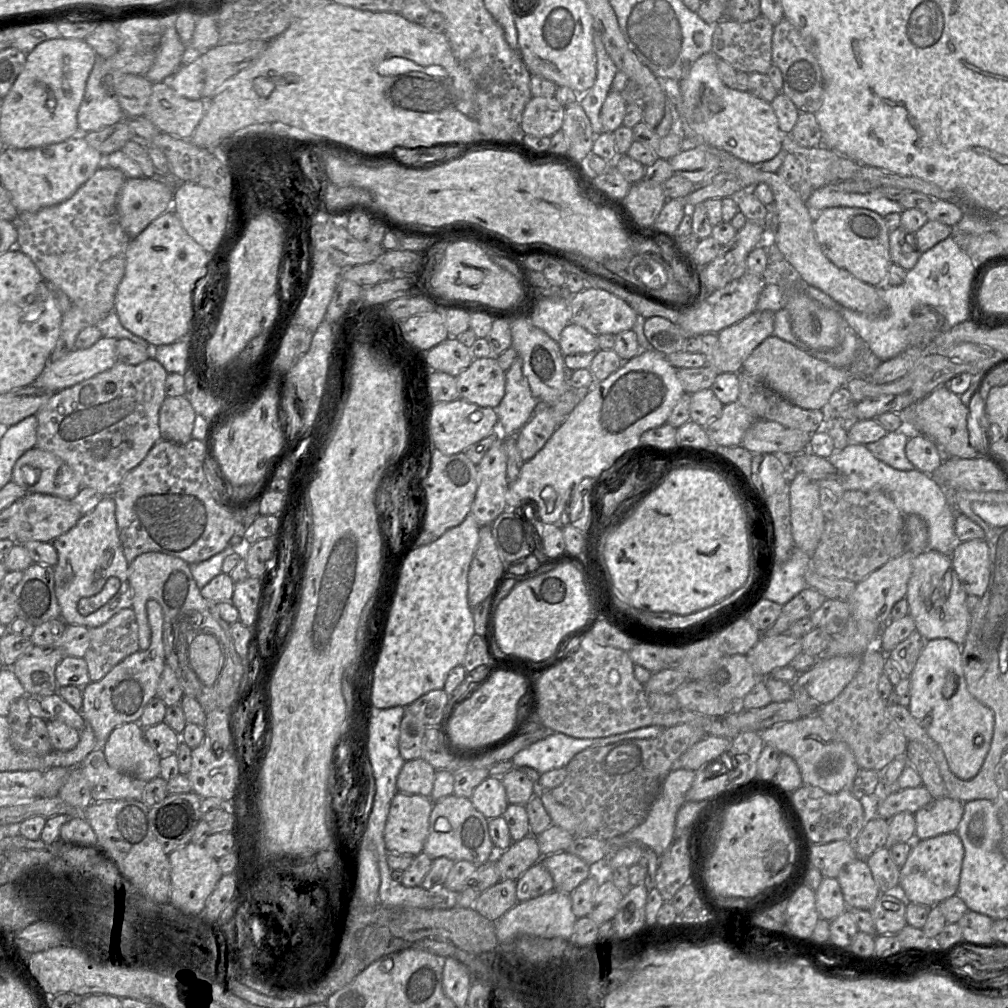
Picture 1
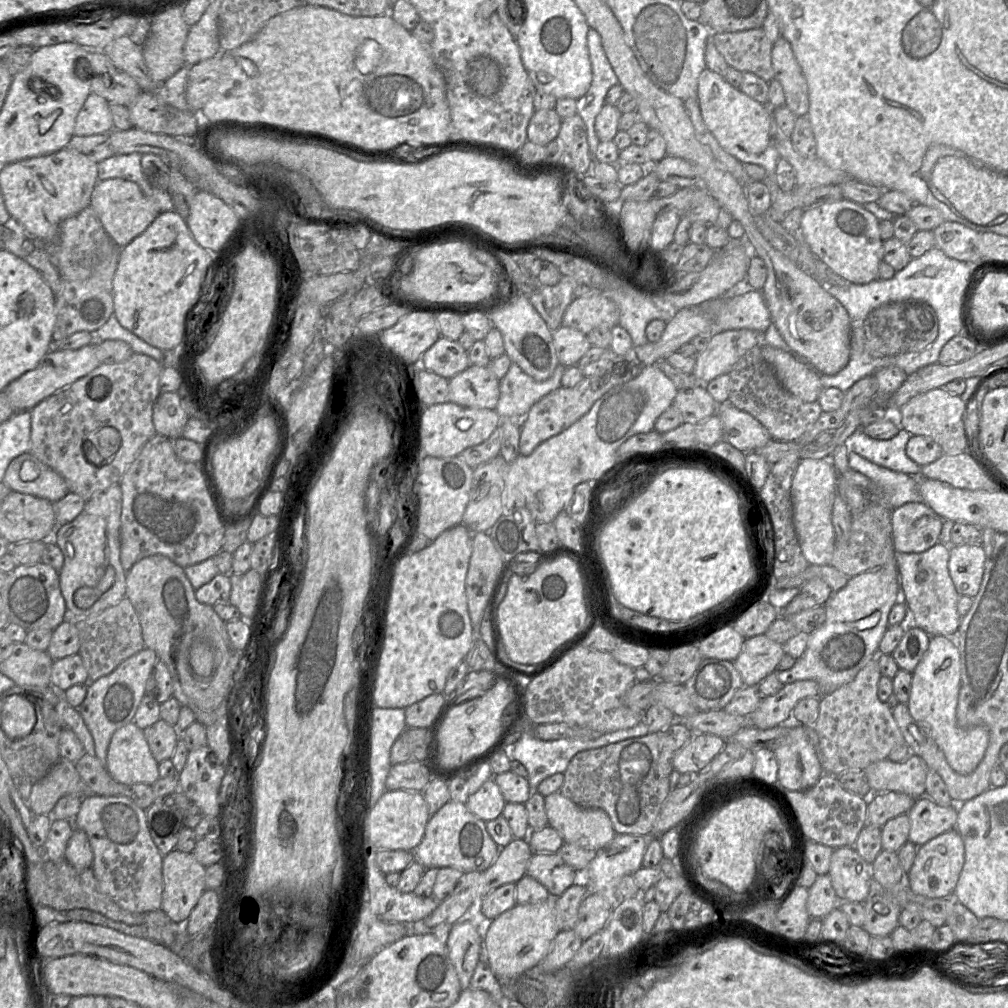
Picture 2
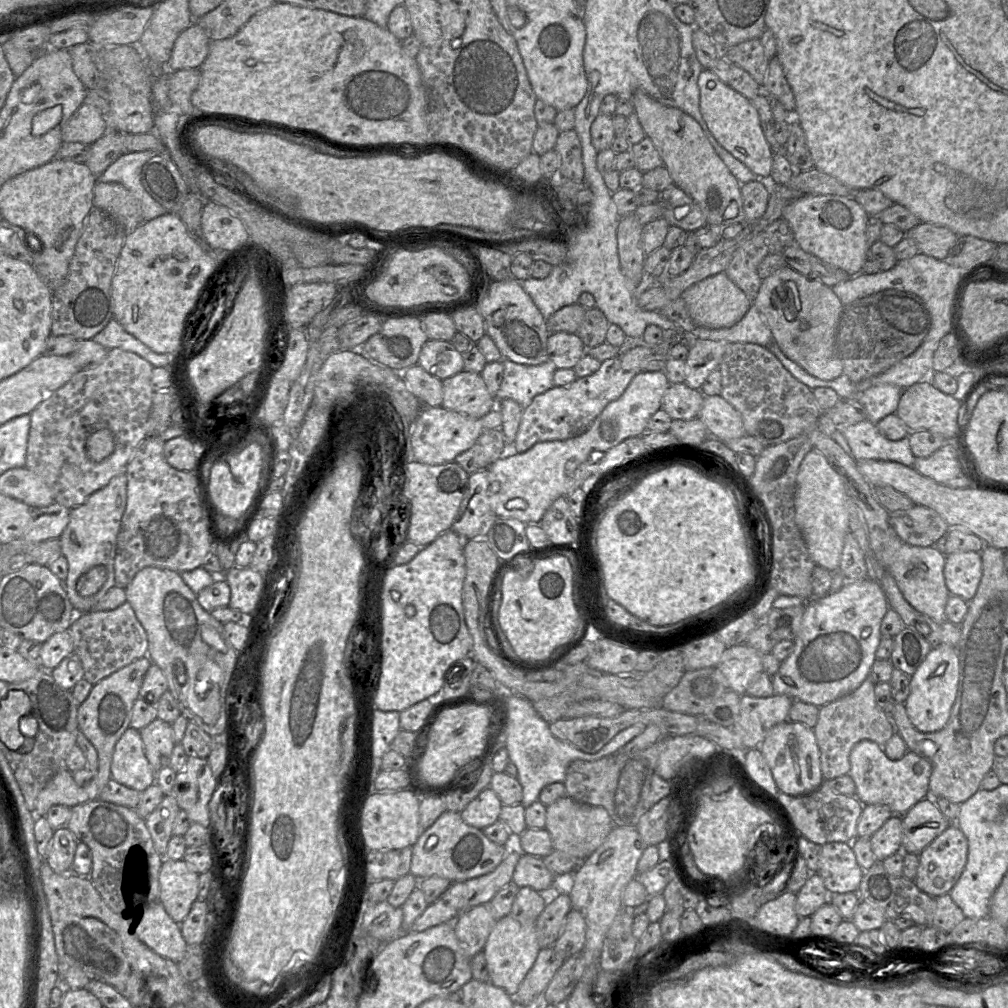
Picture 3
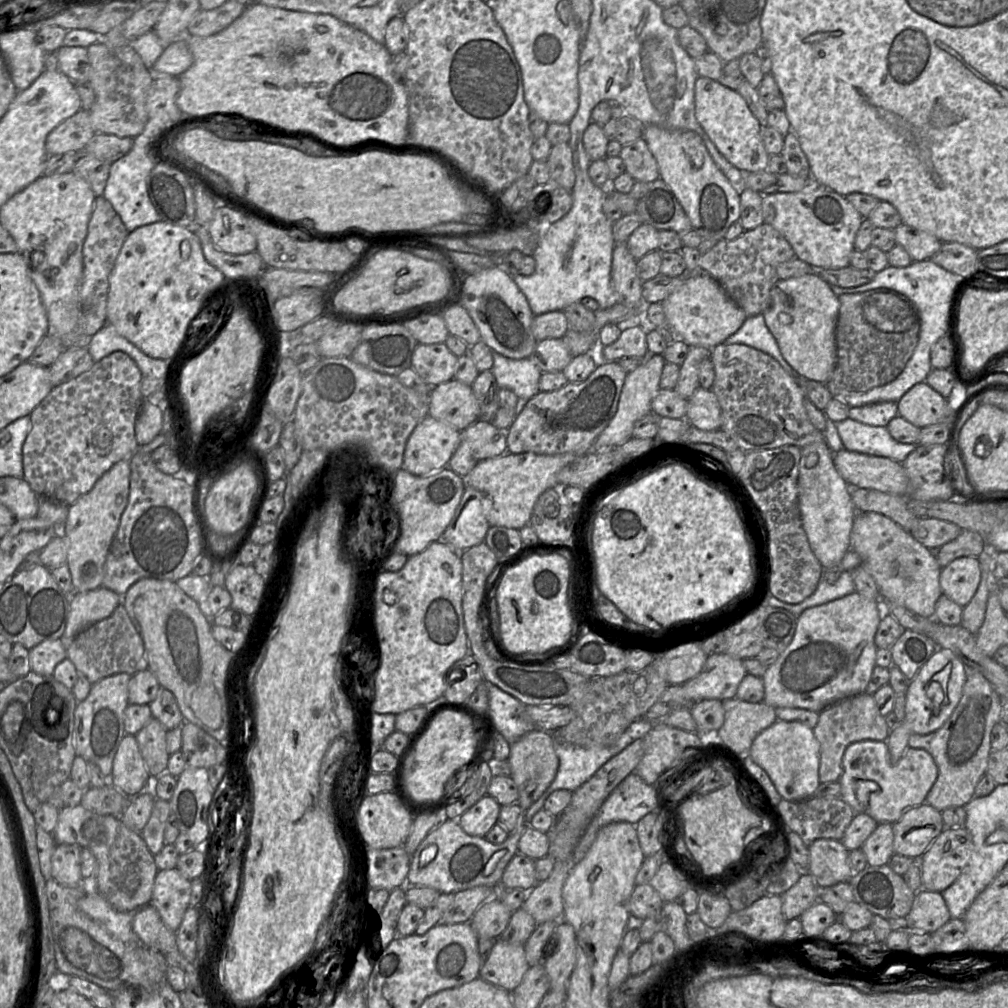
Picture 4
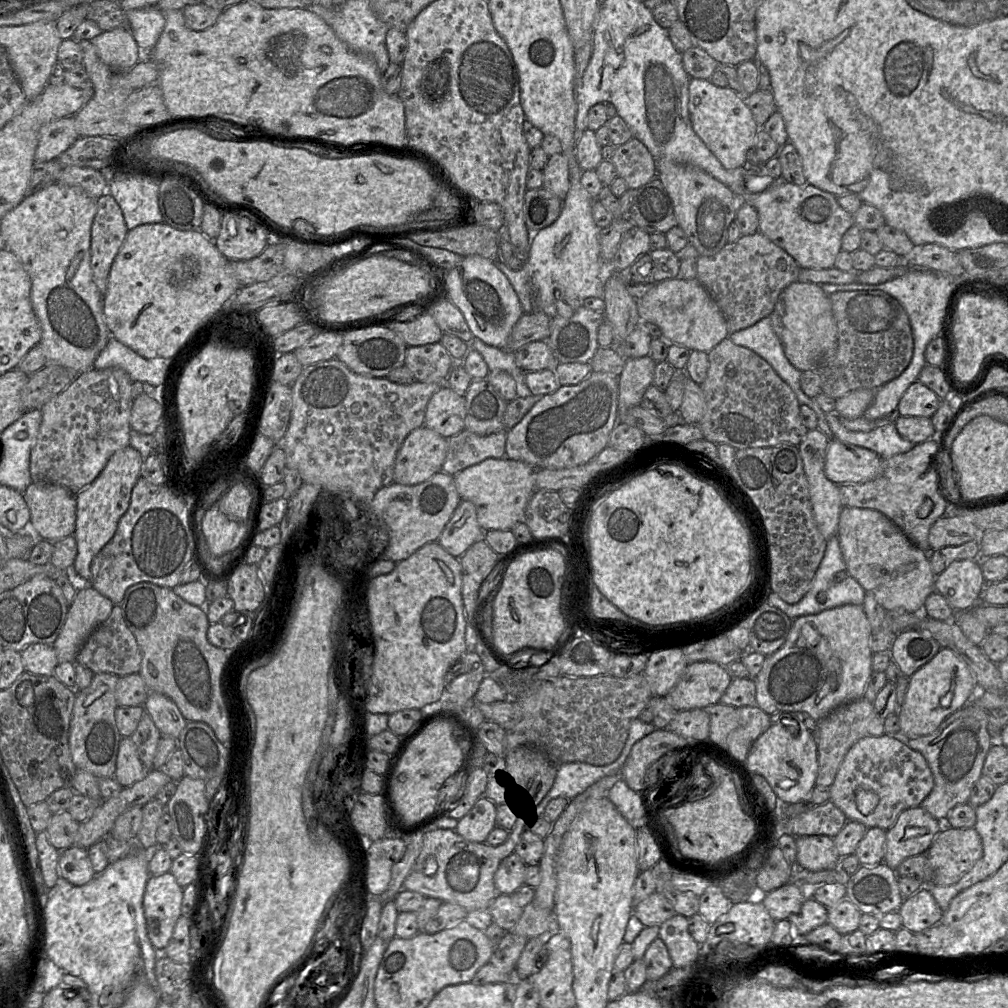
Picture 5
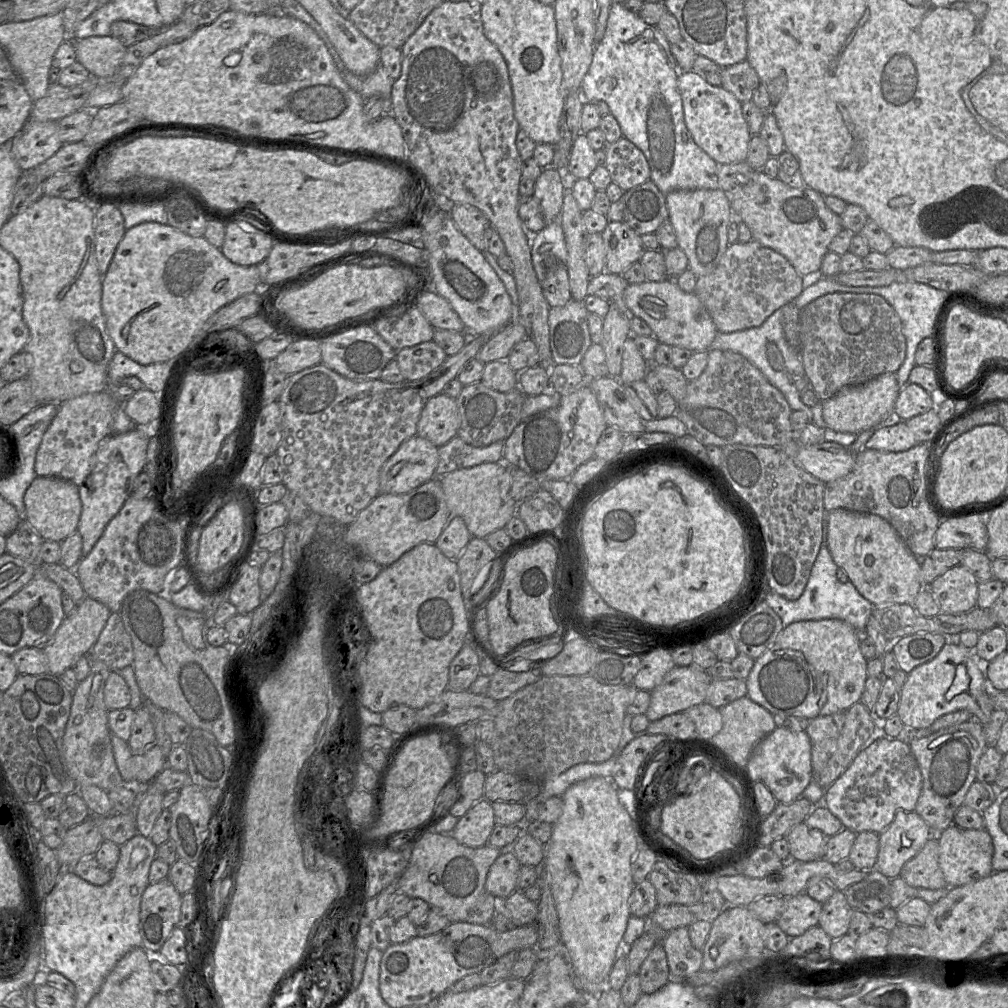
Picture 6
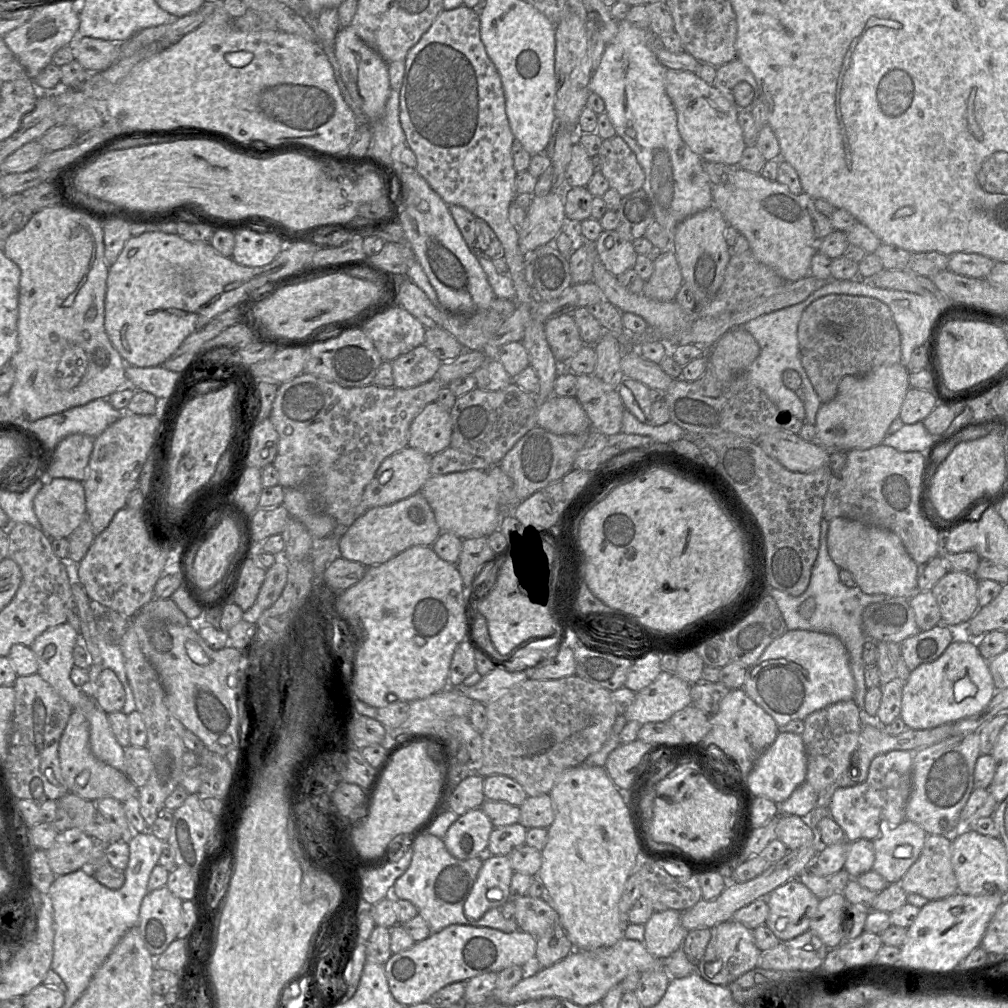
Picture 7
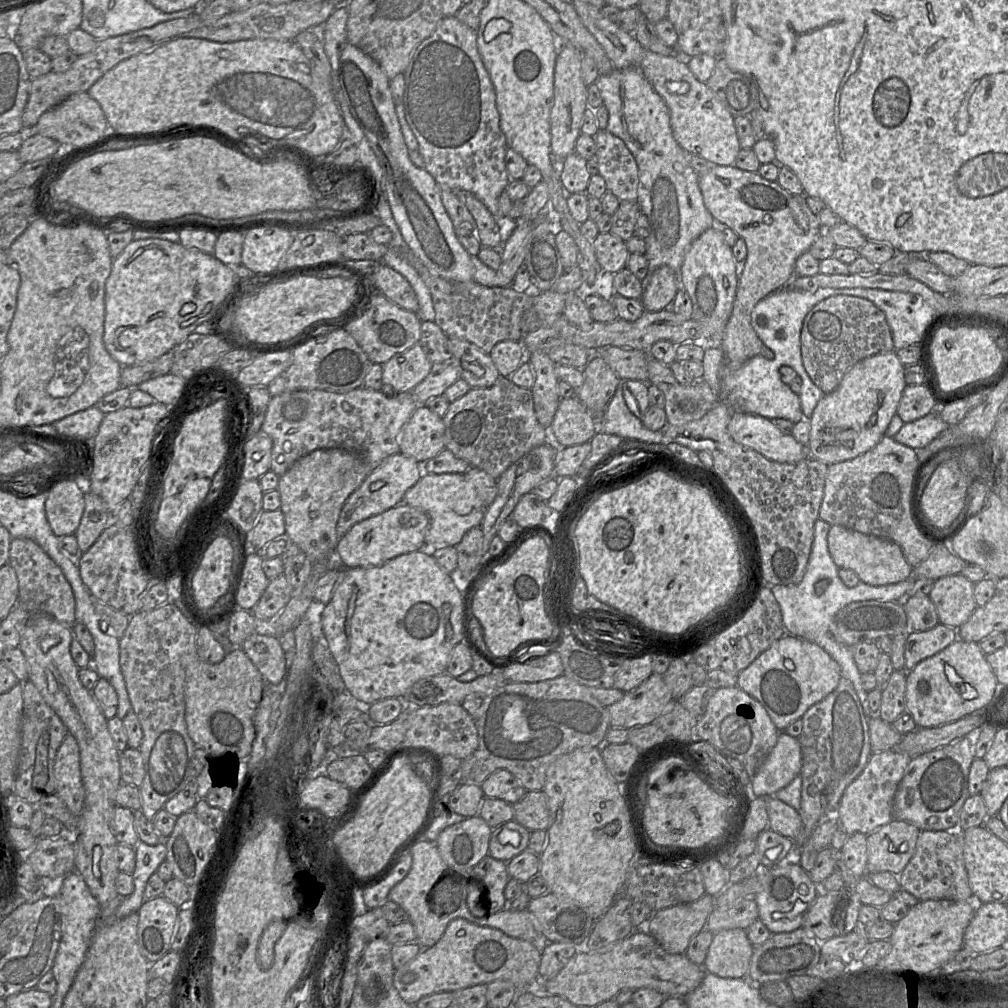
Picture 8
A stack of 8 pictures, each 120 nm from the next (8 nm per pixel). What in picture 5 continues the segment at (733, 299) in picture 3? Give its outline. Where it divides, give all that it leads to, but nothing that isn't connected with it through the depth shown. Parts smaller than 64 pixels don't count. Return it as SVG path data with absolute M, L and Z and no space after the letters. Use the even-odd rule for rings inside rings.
M677 277L655 283L636 301L641 320L657 325L667 342L684 346L690 351L708 353L730 335L722 312L696 278L686 280Z

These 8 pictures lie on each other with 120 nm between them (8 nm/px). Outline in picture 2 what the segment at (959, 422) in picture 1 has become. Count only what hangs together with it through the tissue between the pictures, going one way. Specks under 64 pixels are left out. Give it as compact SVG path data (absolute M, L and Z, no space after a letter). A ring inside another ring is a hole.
M935 388L910 399L897 413L901 428L911 436L928 436L937 442L943 454L956 455L965 449L964 401L945 388Z

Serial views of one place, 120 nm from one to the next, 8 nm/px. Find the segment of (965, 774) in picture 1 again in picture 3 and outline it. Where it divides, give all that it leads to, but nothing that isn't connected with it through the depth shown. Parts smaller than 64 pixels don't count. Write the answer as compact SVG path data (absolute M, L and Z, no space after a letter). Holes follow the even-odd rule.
M940 645L931 648L924 661L910 679L910 694L904 703L915 728L923 733L943 729L950 718L958 692L960 663L956 648Z

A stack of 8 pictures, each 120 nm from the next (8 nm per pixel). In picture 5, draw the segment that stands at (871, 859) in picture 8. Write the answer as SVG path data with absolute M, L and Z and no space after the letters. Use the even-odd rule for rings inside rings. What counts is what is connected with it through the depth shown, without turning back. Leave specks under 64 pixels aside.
M921 806L904 810L886 831L883 862L896 869L908 857L926 853L943 826Z

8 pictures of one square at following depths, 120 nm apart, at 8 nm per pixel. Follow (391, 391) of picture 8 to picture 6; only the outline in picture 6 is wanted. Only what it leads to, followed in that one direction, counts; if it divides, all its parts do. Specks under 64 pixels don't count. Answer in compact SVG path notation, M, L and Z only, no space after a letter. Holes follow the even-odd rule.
M428 341L396 351L395 360L404 379L415 381L438 368L447 357L434 341Z

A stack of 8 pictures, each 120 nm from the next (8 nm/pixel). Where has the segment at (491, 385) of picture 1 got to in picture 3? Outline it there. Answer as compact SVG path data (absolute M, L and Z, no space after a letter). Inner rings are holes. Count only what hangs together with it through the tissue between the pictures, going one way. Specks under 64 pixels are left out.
M461 371L442 380L442 407L472 418L480 418L497 406L479 373Z

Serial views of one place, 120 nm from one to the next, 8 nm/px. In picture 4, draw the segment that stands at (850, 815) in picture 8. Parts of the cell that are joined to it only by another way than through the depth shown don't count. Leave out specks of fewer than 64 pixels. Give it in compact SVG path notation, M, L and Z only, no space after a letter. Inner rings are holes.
M863 740L850 744L844 752L842 764L843 773L838 780L841 785L840 798L849 804L856 814L865 813L878 824L894 824L900 820L906 810L926 803L926 797L938 777L937 765L926 750L908 747L902 758L897 763L893 763L886 741ZM858 781L874 781L880 787L879 791L871 795L867 806L862 805L856 797L855 783Z

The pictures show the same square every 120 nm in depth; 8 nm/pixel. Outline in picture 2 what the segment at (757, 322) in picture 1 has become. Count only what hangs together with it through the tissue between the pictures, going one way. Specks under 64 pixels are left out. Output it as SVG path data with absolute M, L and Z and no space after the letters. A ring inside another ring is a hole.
M749 329L726 330L711 333L706 348L696 354L693 375L700 384L707 384L722 374L728 374L733 365L751 348L762 343L762 334Z

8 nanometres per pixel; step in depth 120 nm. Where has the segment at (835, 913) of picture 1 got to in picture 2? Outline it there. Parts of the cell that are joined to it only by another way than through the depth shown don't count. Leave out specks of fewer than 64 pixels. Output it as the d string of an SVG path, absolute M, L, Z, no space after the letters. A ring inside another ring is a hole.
M829 874L817 875L808 889L807 911L811 918L824 918L839 906L838 896L832 886Z

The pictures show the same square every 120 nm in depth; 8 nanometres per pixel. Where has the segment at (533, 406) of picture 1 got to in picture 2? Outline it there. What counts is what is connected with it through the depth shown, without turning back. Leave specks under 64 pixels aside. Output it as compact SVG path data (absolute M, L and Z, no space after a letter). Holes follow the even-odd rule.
M515 363L500 380L500 396L495 411L502 418L523 419L541 398L561 386L566 367L558 364L552 376L536 381Z

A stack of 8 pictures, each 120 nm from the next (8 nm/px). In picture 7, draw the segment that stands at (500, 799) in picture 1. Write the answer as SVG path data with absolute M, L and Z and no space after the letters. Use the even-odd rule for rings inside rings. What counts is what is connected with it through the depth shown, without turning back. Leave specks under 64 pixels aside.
M479 807L472 809L449 827L444 844L448 852L459 860L483 857L494 826Z

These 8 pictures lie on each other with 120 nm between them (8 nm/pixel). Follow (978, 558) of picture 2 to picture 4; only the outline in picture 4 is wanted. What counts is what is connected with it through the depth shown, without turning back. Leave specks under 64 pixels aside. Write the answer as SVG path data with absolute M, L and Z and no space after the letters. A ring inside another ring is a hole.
M962 556L942 568L939 583L943 595L964 607L974 596L980 579L978 557Z

